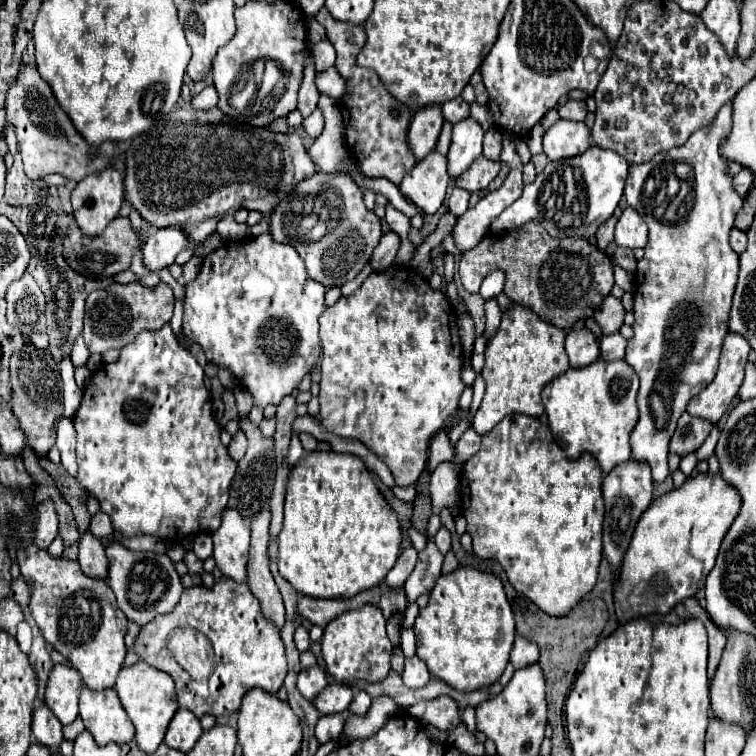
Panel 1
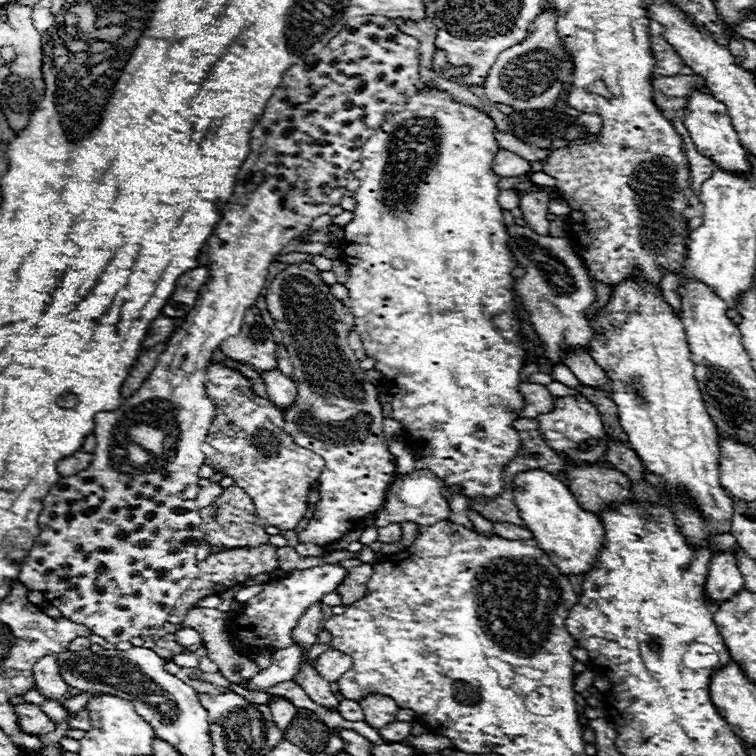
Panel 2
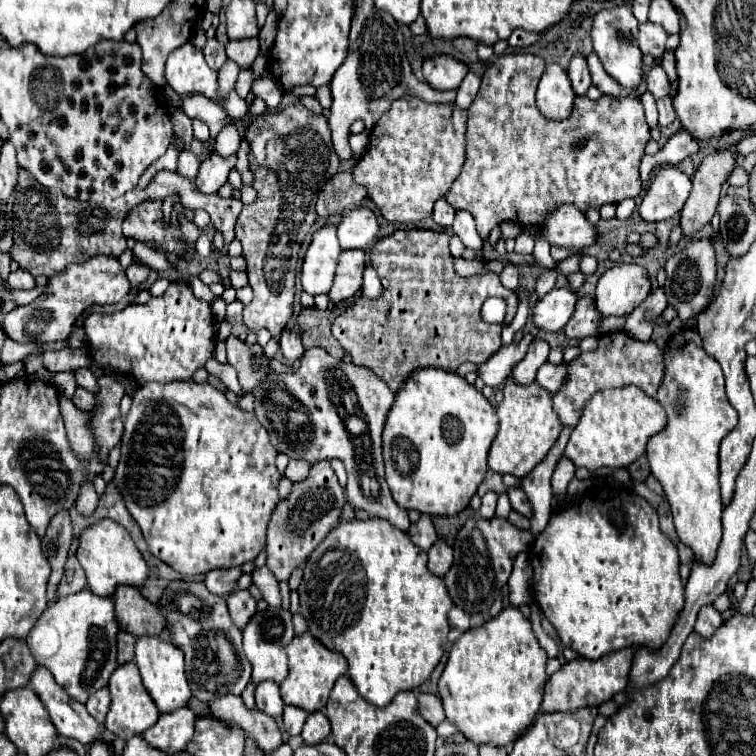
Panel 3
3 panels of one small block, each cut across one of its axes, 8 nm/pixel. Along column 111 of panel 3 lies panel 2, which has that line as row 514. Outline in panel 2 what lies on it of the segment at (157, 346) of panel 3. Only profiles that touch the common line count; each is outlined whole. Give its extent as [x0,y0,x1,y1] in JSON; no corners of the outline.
[266,262,396,544]

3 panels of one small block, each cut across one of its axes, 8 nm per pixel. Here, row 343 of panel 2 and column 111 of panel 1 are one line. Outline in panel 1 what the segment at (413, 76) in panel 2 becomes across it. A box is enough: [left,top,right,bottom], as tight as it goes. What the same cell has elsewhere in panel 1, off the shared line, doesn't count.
[72,168,124,236]

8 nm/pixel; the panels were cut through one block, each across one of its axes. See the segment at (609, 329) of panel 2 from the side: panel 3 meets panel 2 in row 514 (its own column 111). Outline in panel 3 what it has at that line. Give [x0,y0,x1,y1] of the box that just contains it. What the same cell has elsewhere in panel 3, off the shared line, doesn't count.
[104,662,160,740]

